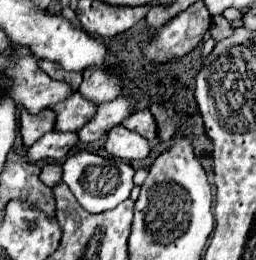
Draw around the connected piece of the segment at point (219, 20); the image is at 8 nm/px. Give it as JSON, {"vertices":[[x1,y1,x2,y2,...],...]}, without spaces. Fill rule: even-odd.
{"vertices":[[213,16,213,26,211,26,211,36,219,42,219,40,223,40,225,36,229,36,229,34,233,34,235,32,235,28,237,26,233,26,233,24,229,24,229,20,225,20,223,16]]}

